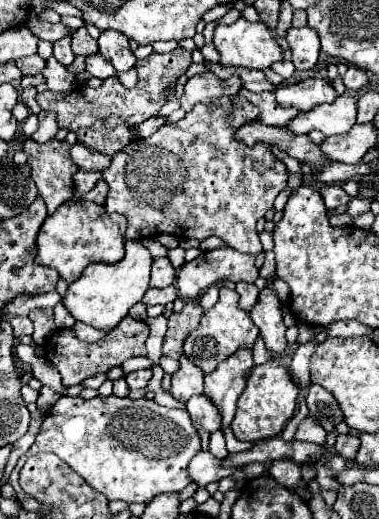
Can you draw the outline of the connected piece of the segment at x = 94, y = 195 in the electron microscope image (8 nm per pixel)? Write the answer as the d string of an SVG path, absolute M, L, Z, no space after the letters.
M101 179L89 193L85 193L81 199L85 201L93 201L97 205L105 205L105 199L107 199L107 191L109 191L109 185Z

